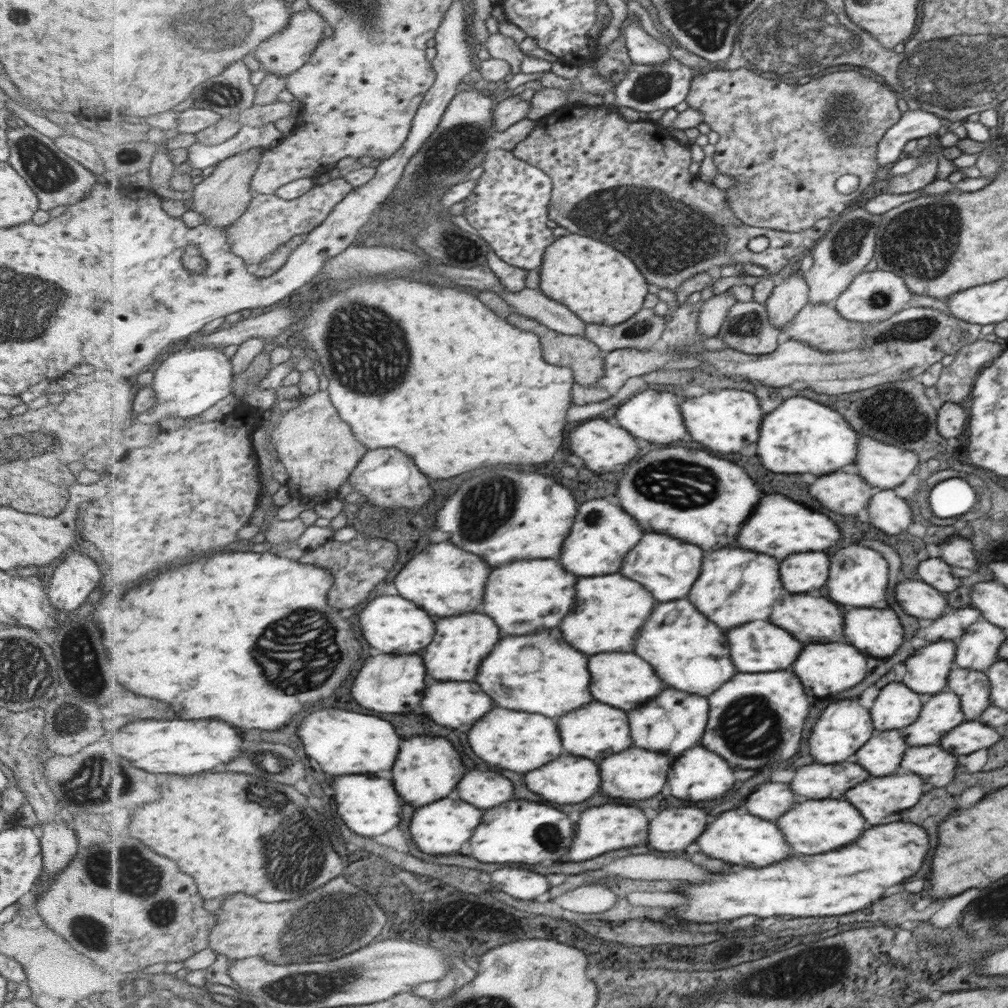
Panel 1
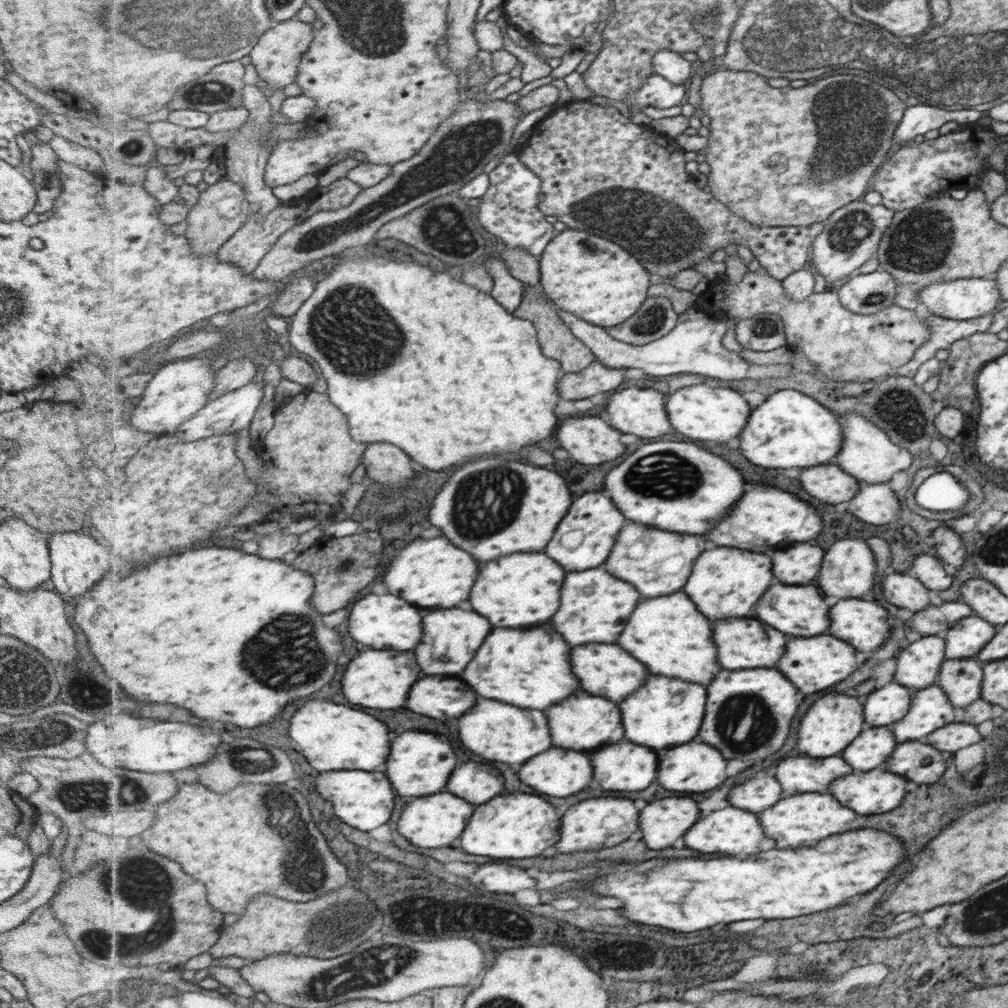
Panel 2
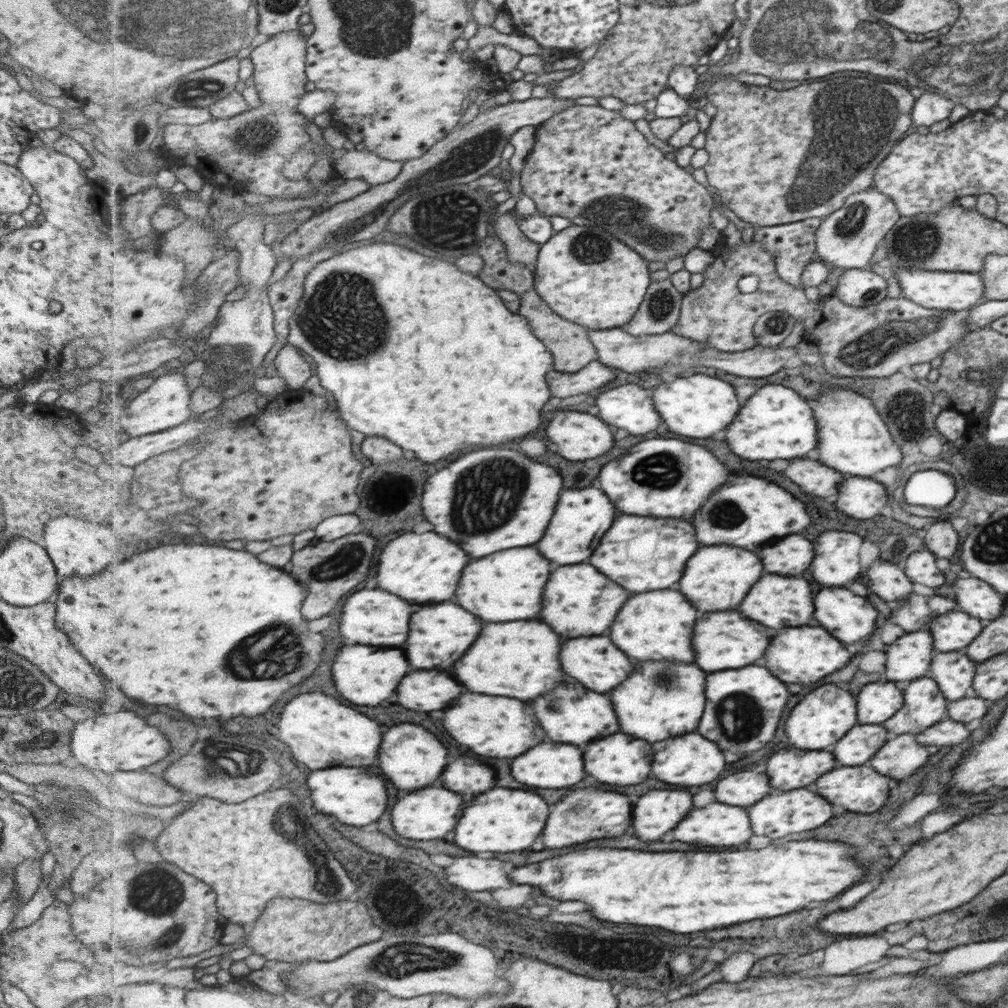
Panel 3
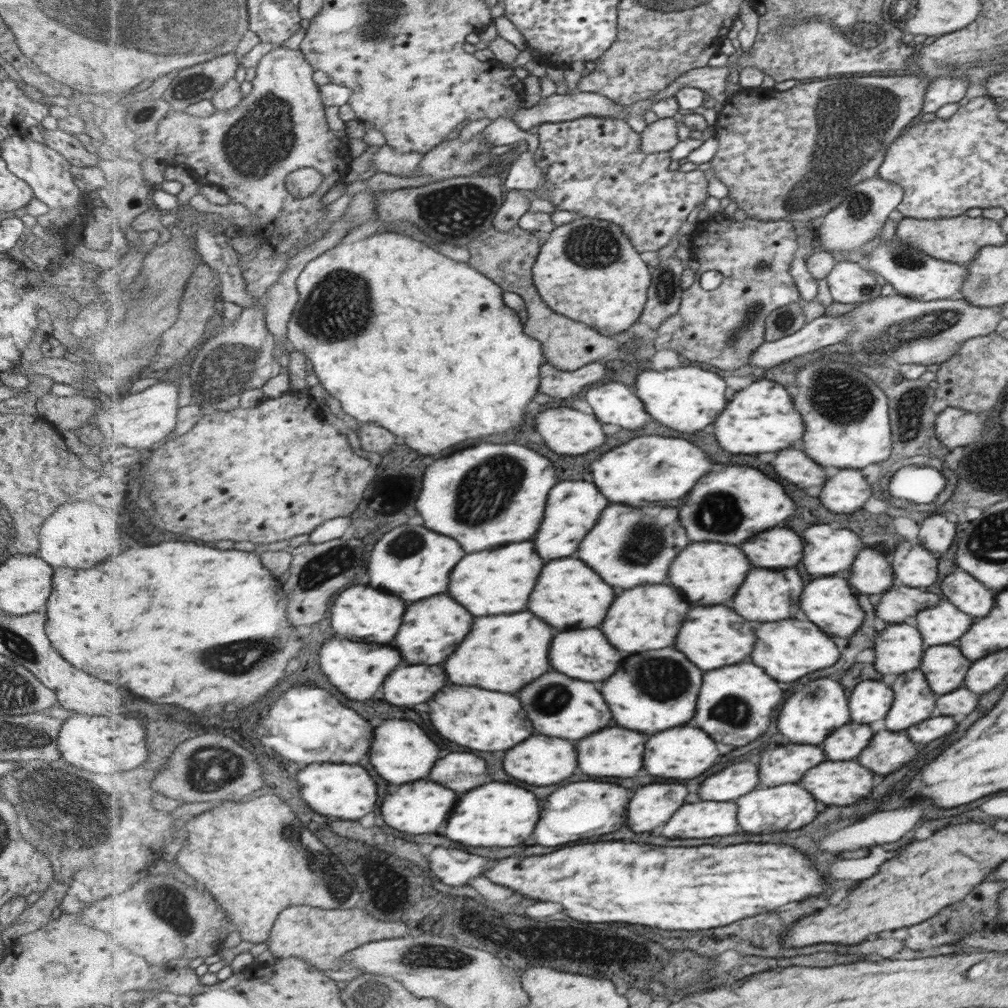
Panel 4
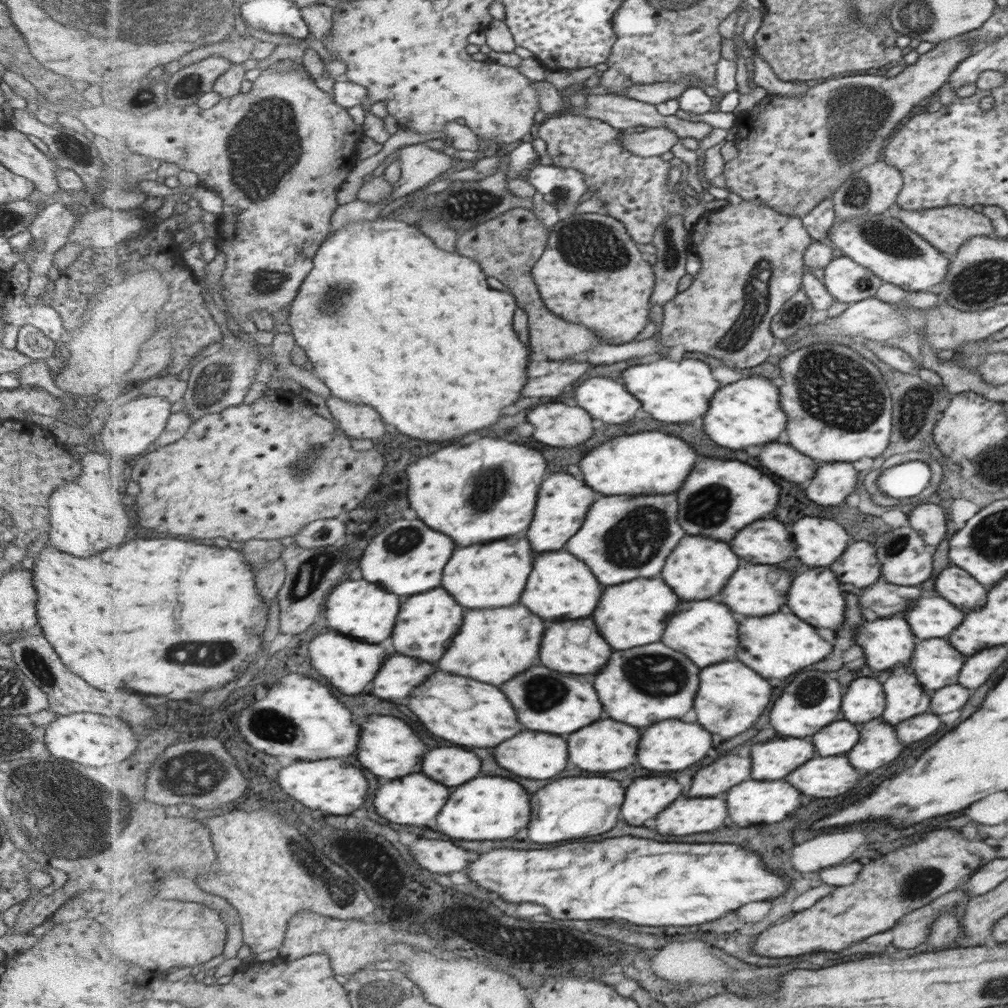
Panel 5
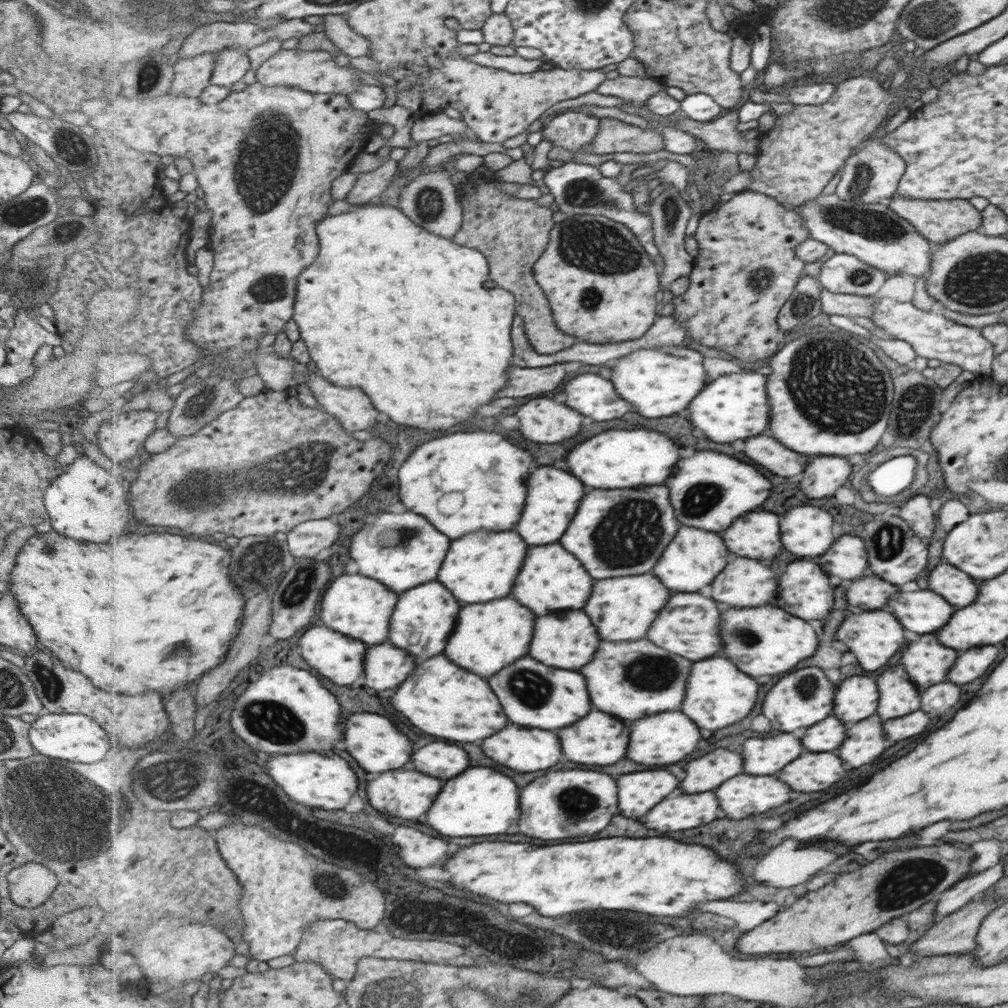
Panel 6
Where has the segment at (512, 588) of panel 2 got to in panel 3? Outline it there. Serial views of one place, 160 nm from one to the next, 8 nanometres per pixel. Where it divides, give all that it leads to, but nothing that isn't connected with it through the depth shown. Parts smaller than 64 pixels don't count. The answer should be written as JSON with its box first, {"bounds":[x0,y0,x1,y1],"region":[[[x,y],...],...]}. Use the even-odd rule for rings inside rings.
{"bounds":[457,546,551,622],"region":[[[533,546],[505,550],[501,554],[491,554],[489,558],[471,562],[465,568],[457,596],[461,606],[487,622],[531,620],[543,610],[543,592],[551,572],[551,562]]]}

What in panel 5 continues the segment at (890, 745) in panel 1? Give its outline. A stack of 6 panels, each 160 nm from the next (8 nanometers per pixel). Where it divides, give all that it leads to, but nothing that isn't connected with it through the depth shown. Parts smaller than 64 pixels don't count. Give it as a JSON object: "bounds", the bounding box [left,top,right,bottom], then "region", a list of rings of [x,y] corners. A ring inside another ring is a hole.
{"bounds":[811,720,859,756],"region":[[[845,720],[833,722],[833,726],[825,726],[825,730],[813,734],[811,742],[817,746],[819,756],[835,756],[835,754],[845,754],[857,744],[859,732],[853,724]]]}

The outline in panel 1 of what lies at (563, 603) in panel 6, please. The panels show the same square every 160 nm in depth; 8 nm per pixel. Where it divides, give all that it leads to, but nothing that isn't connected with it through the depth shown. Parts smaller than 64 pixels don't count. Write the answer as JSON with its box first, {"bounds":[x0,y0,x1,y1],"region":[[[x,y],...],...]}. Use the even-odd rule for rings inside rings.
{"bounds":[561,574,657,654],"region":[[[623,574],[601,578],[581,578],[577,584],[577,610],[565,618],[561,630],[571,646],[585,654],[601,652],[633,652],[639,632],[651,618],[657,600],[645,586]]]}

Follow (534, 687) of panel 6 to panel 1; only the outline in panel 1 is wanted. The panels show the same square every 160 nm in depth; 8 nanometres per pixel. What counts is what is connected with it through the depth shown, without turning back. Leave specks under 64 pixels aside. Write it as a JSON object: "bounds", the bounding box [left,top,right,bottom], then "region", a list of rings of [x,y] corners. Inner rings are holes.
{"bounds":[559,702,633,760],"region":[[[593,702],[575,712],[569,712],[569,716],[559,720],[559,726],[561,726],[561,738],[565,742],[567,752],[575,754],[575,756],[603,760],[603,758],[609,758],[609,756],[633,746],[627,712],[601,704],[601,702]]]}

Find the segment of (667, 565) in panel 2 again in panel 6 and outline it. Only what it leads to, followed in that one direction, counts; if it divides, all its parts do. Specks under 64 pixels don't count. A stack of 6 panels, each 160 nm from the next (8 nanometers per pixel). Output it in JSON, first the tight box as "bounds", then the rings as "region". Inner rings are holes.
{"bounds":[561,484,681,578],"region":[[[667,484],[635,490],[593,490],[585,496],[577,518],[573,520],[573,526],[569,526],[565,538],[561,538],[561,544],[585,562],[585,568],[593,578],[647,574],[655,568],[681,528],[669,498]]]}

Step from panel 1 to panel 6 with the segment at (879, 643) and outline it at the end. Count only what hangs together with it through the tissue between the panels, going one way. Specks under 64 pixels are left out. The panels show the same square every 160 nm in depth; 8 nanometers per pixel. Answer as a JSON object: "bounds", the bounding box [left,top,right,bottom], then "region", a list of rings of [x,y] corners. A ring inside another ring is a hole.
{"bounds":[781,560,833,620],"region":[[[797,560],[789,562],[781,574],[781,600],[797,618],[823,620],[833,606],[833,592],[817,564]]]}

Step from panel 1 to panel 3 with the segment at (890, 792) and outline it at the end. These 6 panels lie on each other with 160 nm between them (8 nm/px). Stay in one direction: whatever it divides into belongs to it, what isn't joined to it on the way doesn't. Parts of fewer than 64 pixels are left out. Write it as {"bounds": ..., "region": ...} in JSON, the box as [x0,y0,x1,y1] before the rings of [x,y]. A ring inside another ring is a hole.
{"bounds":[813,766,889,814],"region":[[[843,766],[825,774],[825,778],[813,786],[813,792],[849,812],[869,814],[887,800],[887,782],[889,778],[877,774],[873,768]]]}

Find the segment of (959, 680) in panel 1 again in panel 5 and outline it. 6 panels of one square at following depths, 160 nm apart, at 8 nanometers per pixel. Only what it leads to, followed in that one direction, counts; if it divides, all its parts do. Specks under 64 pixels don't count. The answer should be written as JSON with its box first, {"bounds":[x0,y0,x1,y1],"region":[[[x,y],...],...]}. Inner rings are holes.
{"bounds":[909,638,965,690],"region":[[[931,638],[917,644],[917,650],[913,650],[913,658],[909,660],[909,664],[913,674],[921,678],[921,684],[925,688],[937,690],[947,684],[955,684],[963,660],[965,658],[945,640]]]}

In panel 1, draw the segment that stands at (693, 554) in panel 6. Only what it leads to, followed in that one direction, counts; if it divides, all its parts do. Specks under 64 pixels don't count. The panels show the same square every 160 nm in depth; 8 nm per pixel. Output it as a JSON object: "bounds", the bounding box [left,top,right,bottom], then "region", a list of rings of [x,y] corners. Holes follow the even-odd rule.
{"bounds":[691,548,781,628],"region":[[[725,548],[725,550],[717,550],[705,556],[705,570],[701,574],[701,578],[697,580],[697,586],[693,586],[693,594],[691,602],[697,602],[697,608],[713,622],[717,622],[721,628],[735,628],[753,620],[765,620],[771,616],[773,612],[773,602],[775,598],[781,594],[781,584],[779,584],[779,572],[777,572],[779,564],[777,560],[773,560],[773,556],[769,554],[757,554],[751,550],[743,550],[743,548]]]}

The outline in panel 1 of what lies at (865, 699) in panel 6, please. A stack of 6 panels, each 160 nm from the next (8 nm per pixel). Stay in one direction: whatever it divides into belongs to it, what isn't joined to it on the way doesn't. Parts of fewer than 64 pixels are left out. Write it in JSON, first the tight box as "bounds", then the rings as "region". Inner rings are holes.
{"bounds":[869,682,923,730],"region":[[[889,682],[880,688],[869,714],[877,730],[893,730],[909,726],[923,708],[923,697],[909,690],[904,684]]]}

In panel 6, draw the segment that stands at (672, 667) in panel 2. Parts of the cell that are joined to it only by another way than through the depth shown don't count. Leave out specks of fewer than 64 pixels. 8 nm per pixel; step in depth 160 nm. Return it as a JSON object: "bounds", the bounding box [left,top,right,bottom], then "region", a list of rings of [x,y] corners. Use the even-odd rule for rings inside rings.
{"bounds":[585,574,671,642],"region":[[[641,574],[629,578],[607,578],[597,582],[593,590],[593,598],[589,600],[589,606],[585,606],[585,612],[593,618],[593,624],[599,628],[603,640],[607,642],[641,640],[647,638],[647,632],[651,630],[661,610],[667,606],[669,598],[671,598],[671,590],[663,586],[659,577],[653,574]]]}

